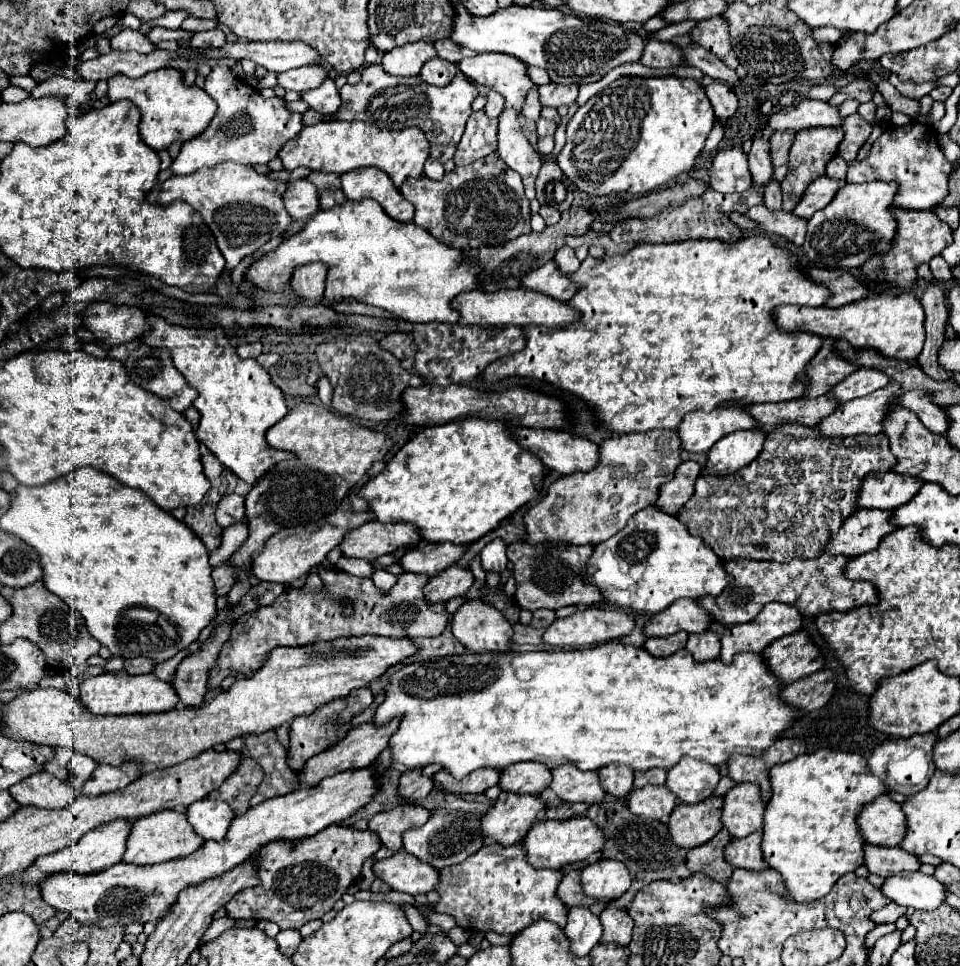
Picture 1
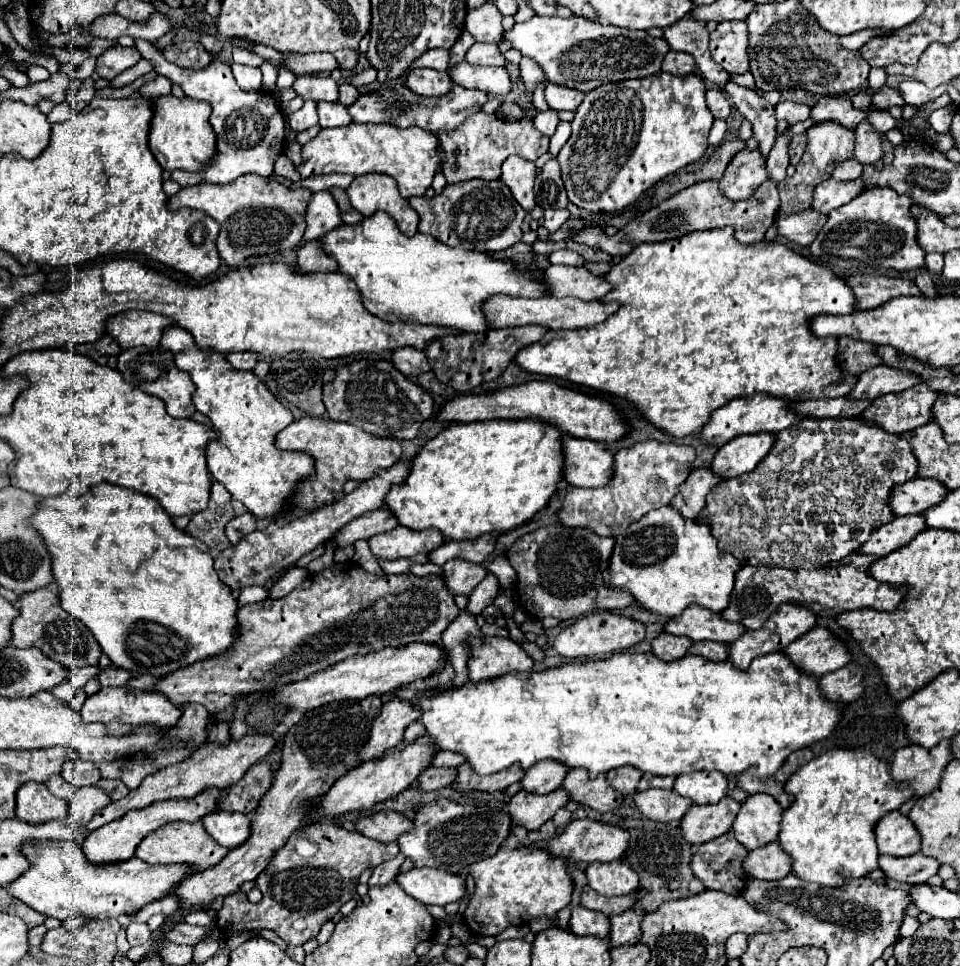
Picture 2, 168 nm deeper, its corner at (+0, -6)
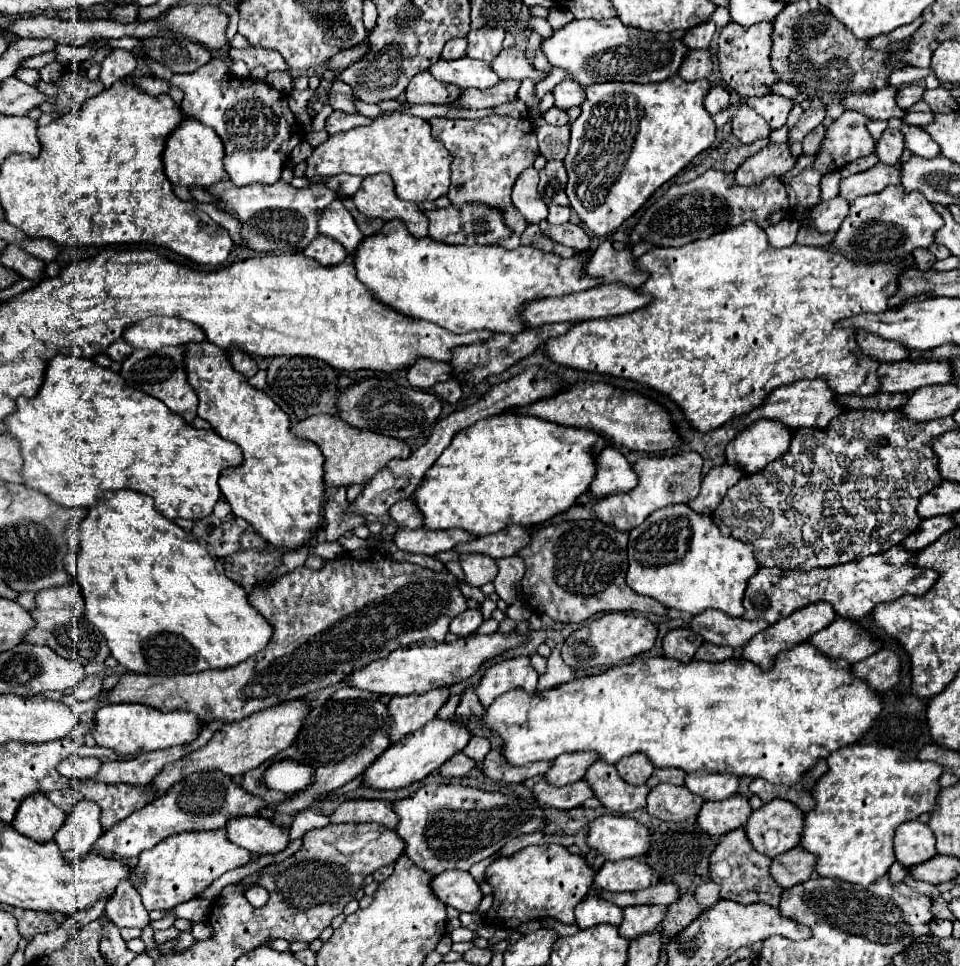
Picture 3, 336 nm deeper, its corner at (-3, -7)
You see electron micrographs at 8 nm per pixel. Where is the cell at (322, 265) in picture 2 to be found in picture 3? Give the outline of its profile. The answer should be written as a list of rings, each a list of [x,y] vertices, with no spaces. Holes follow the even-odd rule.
[[[320,236],[316,238],[306,250],[304,254],[308,258],[316,258],[322,266],[334,266],[334,264],[340,264],[348,252],[344,250],[344,246],[340,246],[340,242],[328,238],[328,236]]]

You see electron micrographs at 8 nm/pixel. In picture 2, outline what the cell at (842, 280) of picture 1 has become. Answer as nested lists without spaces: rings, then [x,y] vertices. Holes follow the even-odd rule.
[[[861,275],[847,281],[855,299],[857,309],[875,309],[887,303],[889,299],[901,295],[921,295],[913,281],[901,277],[885,277],[885,275]]]

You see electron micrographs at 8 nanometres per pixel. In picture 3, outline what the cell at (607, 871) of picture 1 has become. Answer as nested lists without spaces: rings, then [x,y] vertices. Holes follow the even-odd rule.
[[[624,858],[616,862],[604,862],[596,872],[594,884],[608,892],[644,890],[652,884],[652,868],[638,858]]]

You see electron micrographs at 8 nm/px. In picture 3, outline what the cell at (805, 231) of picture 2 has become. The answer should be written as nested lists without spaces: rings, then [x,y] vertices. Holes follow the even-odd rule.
[[[836,196],[828,202],[818,204],[812,210],[812,222],[810,226],[816,228],[818,232],[836,232],[840,228],[840,222],[848,216],[850,202],[844,202],[844,198]]]

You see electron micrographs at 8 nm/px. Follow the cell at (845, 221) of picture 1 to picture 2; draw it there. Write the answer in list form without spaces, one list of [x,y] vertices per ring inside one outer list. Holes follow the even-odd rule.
[[[889,187],[861,191],[853,201],[827,215],[827,223],[819,237],[809,245],[811,257],[839,277],[885,273],[885,269],[923,269],[925,251],[917,245],[917,225],[909,213],[911,205],[913,201],[909,195],[899,195]]]

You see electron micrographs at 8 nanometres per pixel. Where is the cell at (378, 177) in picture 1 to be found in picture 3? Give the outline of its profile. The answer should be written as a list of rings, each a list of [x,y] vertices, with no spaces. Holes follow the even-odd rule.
[[[388,174],[366,176],[352,200],[358,212],[368,218],[380,218],[384,222],[400,218],[414,238],[424,238],[428,234],[428,218],[418,204],[404,202],[396,196],[394,182]]]

